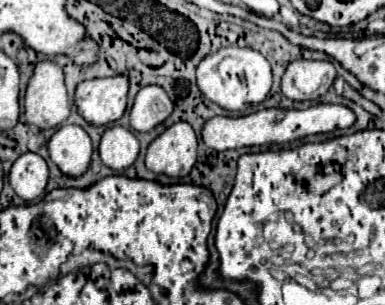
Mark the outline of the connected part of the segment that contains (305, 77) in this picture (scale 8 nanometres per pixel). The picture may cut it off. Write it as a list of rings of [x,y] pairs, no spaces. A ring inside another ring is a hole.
[[[292,61],[282,77],[282,93],[292,101],[322,97],[336,79],[330,61]]]

